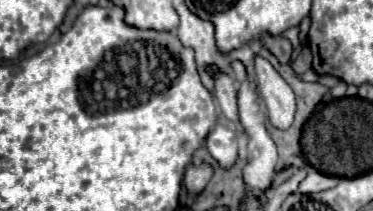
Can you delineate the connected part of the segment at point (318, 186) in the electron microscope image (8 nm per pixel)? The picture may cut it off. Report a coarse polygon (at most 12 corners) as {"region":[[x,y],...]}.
{"region":[[308,170],[298,192],[312,194],[334,188],[340,182],[338,176],[324,176]]}

